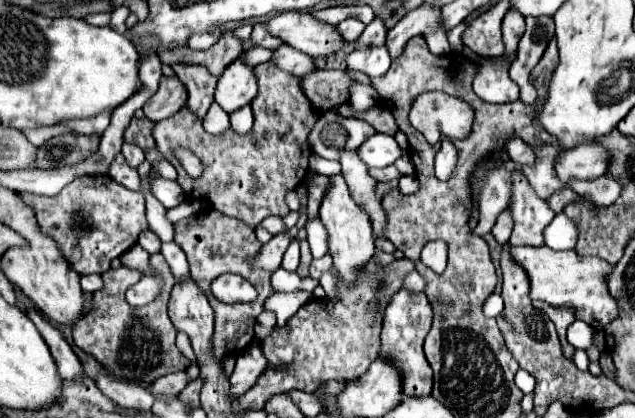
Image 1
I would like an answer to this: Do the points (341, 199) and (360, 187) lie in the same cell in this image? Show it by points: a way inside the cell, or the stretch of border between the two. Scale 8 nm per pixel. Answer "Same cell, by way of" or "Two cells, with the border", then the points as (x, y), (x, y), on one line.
Two cells, with the border (341, 173), (346, 179), (349, 191), (356, 199), (356, 202), (361, 204), (364, 207), (365, 213), (370, 215), (375, 239)

